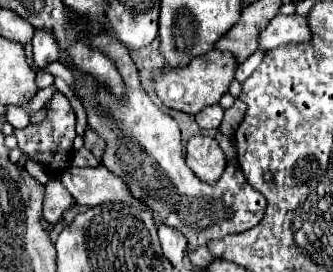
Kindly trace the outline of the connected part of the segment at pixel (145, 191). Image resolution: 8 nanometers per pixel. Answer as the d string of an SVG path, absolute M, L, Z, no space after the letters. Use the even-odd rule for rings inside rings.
M109 32L99 34L93 40L93 46L101 48L117 62L117 68L127 84L125 98L117 100L107 90L99 92L91 78L73 72L77 86L75 94L85 106L89 126L107 142L101 162L117 176L123 176L123 182L141 202L145 202L153 210L159 222L171 228L179 228L185 234L189 252L199 246L207 246L207 242L211 240L219 240L227 234L239 234L257 226L263 220L267 200L261 192L251 188L239 164L227 164L225 174L215 186L199 180L185 164L177 122L171 116L163 114L141 88L137 68L129 56L129 50Z

